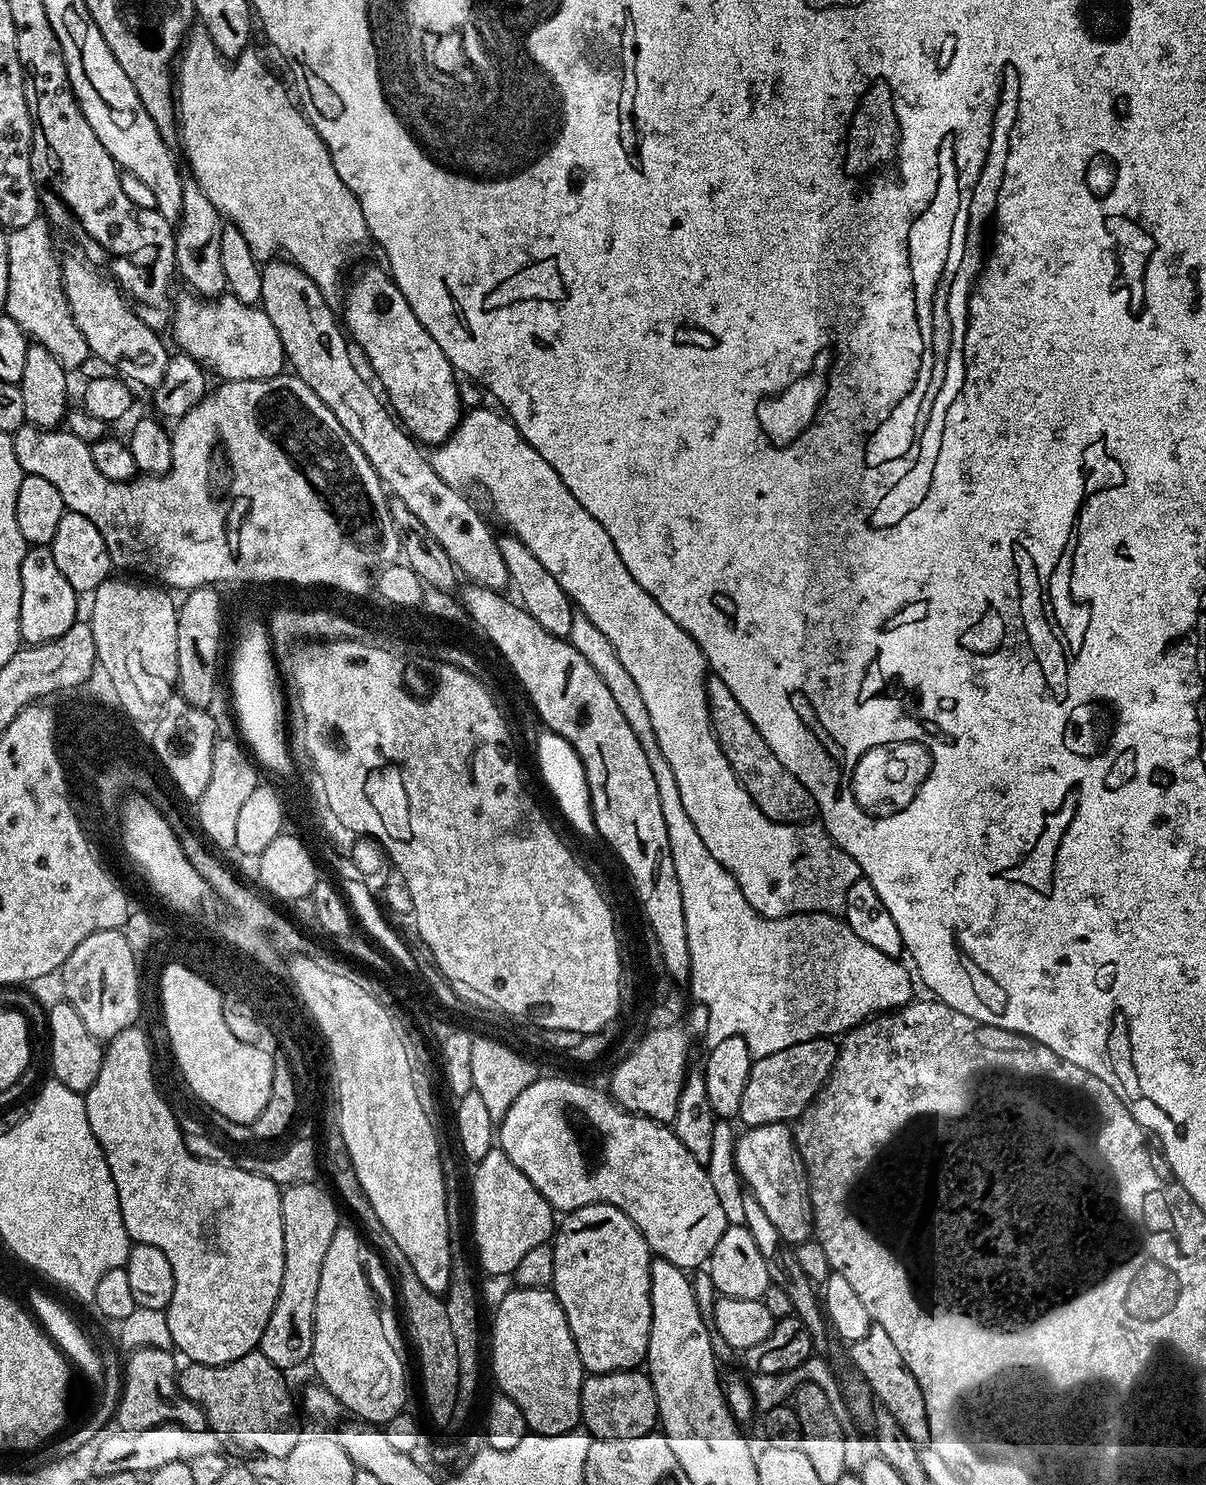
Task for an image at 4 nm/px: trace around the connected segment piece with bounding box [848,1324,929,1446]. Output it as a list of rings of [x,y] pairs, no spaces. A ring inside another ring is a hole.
[[[872,1325],[872,1329],[862,1338],[851,1341],[848,1356],[852,1359],[855,1375],[860,1376],[868,1384],[872,1395],[879,1407],[888,1412],[890,1418],[894,1420],[900,1429],[917,1446],[924,1446],[929,1443],[928,1439],[928,1419],[926,1418],[926,1408],[921,1390],[916,1379],[910,1370],[902,1362],[898,1350],[894,1347],[894,1342],[890,1342],[890,1336],[882,1326]]]

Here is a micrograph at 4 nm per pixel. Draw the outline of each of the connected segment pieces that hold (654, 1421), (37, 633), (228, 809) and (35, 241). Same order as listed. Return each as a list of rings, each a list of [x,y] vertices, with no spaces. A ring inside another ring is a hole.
[[[643,1371],[585,1375],[580,1391],[580,1419],[589,1436],[597,1440],[642,1438],[657,1427],[659,1414],[652,1379]]]
[[[29,547],[27,554],[22,558],[20,573],[22,574],[20,624],[23,643],[25,645],[42,644],[66,634],[71,624],[78,620],[78,614],[76,614],[78,594],[74,586],[66,582],[62,570],[58,570],[51,547]]]
[[[217,739],[214,746],[214,767],[210,770],[210,782],[200,800],[195,801],[196,816],[200,819],[199,831],[206,837],[213,849],[228,854],[233,850],[228,844],[236,847],[238,838],[238,817],[242,805],[250,799],[250,794],[258,787],[256,780],[257,765],[251,755],[237,741]],[[236,742],[236,744],[235,744]],[[208,835],[208,838],[207,836]]]
[[[38,215],[34,222],[7,233],[8,293],[2,308],[18,326],[22,326],[25,336],[50,350],[64,368],[78,370],[90,353],[86,338],[82,338],[82,330],[78,330],[78,322],[74,322],[74,314],[70,314],[66,302],[62,260],[56,257],[51,230],[49,221]]]

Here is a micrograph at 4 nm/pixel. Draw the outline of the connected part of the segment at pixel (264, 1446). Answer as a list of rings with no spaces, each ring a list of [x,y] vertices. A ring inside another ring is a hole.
[[[254,1351],[250,1354],[246,1354],[242,1358],[238,1358],[234,1362],[230,1362],[229,1364],[193,1364],[191,1362],[185,1363],[179,1369],[178,1372],[178,1383],[180,1385],[180,1393],[182,1393],[191,1404],[197,1404],[197,1406],[204,1411],[205,1421],[210,1425],[211,1431],[219,1434],[221,1437],[227,1438],[229,1436],[230,1439],[233,1440],[236,1444],[241,1444],[244,1448],[257,1448],[260,1452],[265,1452],[268,1456],[273,1456],[276,1459],[276,1462],[283,1461],[285,1456],[290,1454],[290,1450],[294,1450],[294,1446],[298,1446],[298,1442],[300,1441],[302,1435],[302,1429],[300,1429],[300,1424],[296,1421],[296,1410],[298,1414],[298,1408],[295,1404],[292,1405],[292,1392],[288,1389],[288,1384],[284,1381],[285,1373],[274,1366],[274,1362],[270,1362],[270,1358],[266,1358],[260,1353],[260,1351]]]

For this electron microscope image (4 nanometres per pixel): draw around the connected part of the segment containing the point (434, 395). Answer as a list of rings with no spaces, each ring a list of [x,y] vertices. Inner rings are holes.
[[[380,268],[358,273],[356,281],[347,285],[343,297],[343,327],[351,343],[364,351],[373,374],[380,379],[379,387],[388,391],[386,400],[396,419],[421,445],[442,444],[462,419],[457,373],[446,354],[442,354],[442,346],[430,338],[414,310],[410,310],[402,290],[398,290],[389,273]]]

